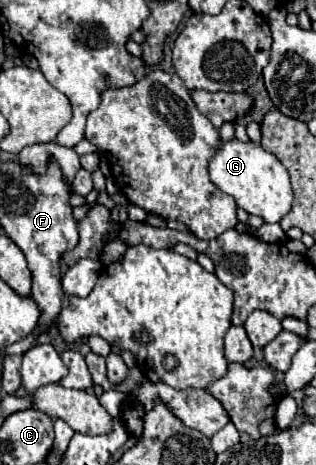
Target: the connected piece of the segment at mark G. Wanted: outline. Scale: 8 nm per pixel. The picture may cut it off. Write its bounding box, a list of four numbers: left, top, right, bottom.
[210,142,292,222]

